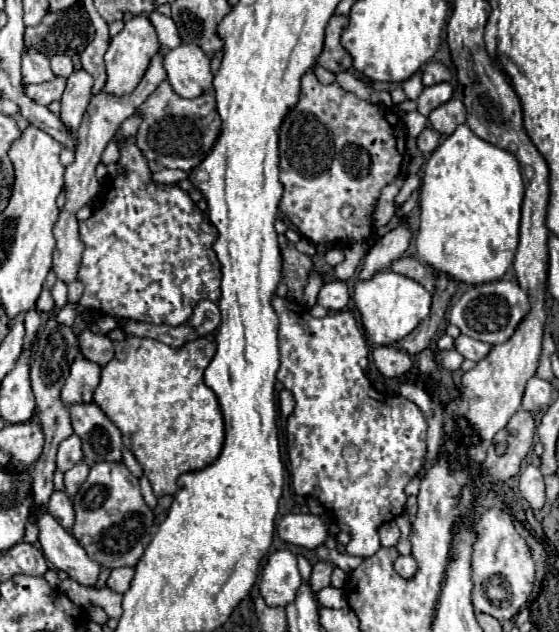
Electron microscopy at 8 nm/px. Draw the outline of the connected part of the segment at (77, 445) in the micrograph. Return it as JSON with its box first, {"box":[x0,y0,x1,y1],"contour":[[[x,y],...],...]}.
{"box":[56,435,84,473],"contour":[[[70,435],[66,441],[60,443],[58,447],[58,455],[56,455],[56,469],[66,473],[68,469],[72,469],[80,459],[84,459],[82,453],[82,441],[78,435]]]}

